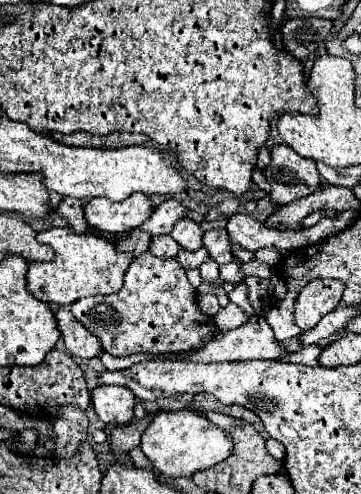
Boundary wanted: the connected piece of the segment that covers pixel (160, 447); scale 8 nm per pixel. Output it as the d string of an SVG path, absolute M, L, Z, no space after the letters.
M182 409L182 411L160 411L142 435L140 443L144 455L152 461L154 469L166 477L192 477L196 471L210 469L222 463L234 451L234 441L220 427L210 423L206 415Z

